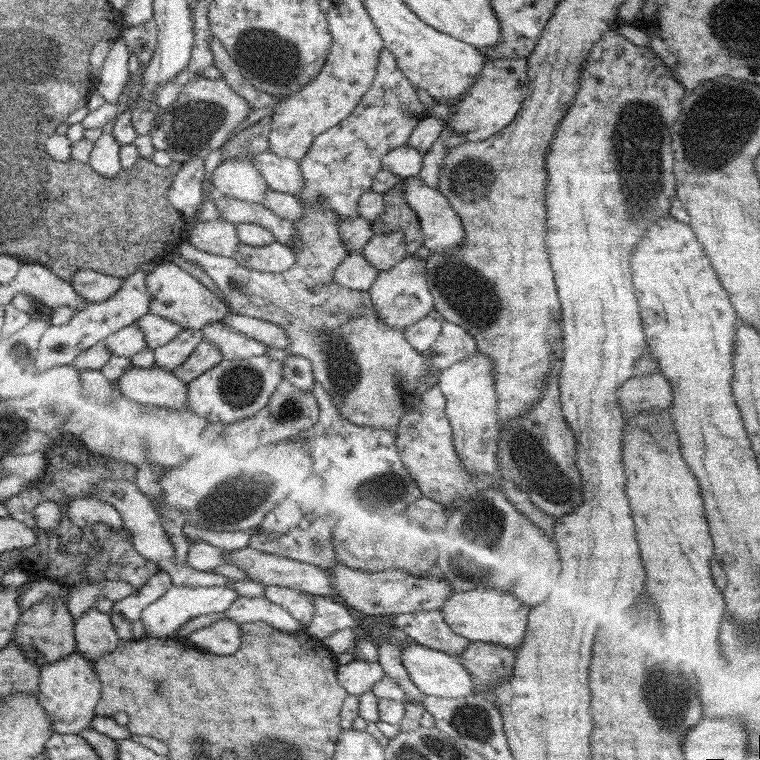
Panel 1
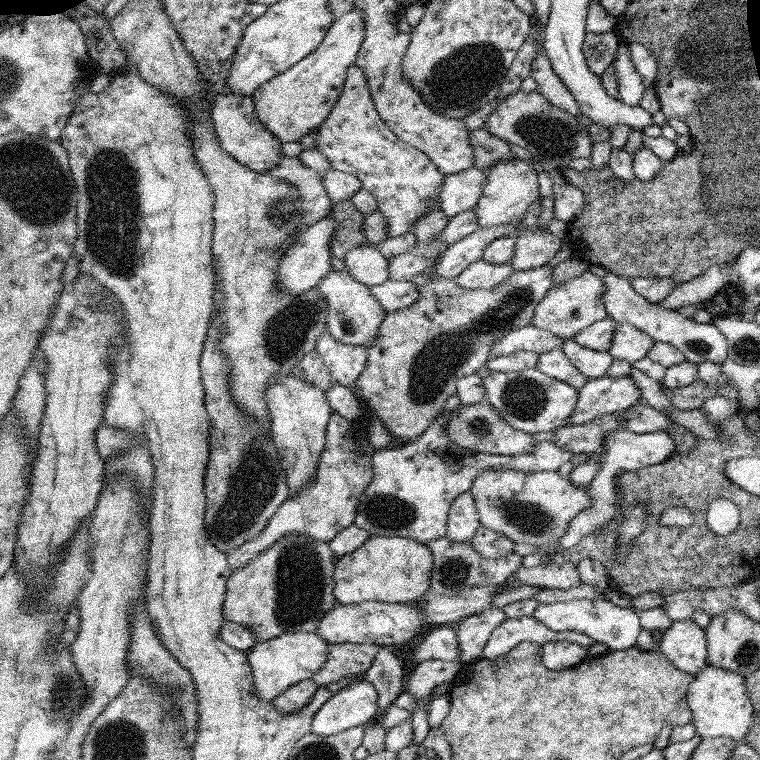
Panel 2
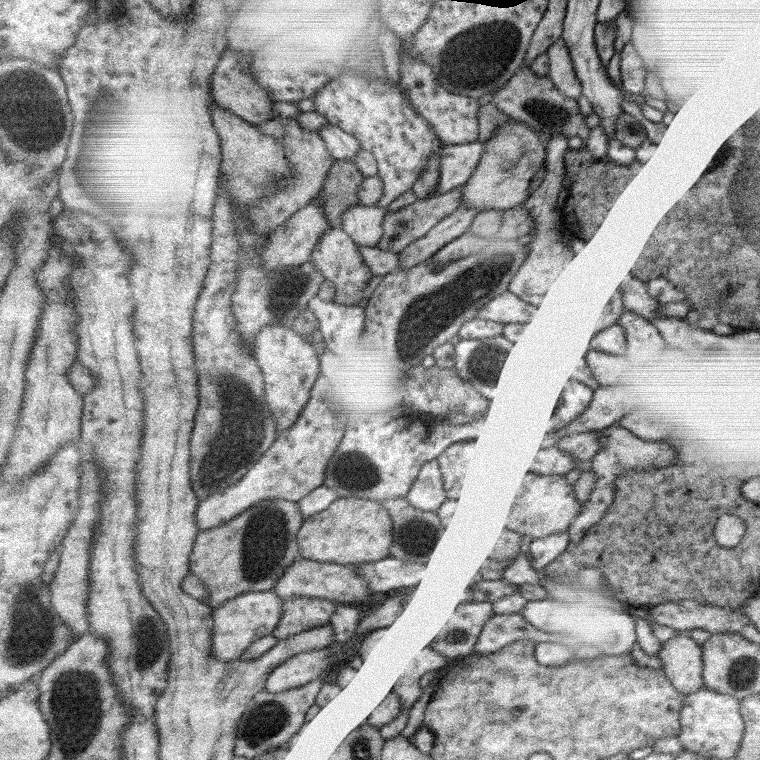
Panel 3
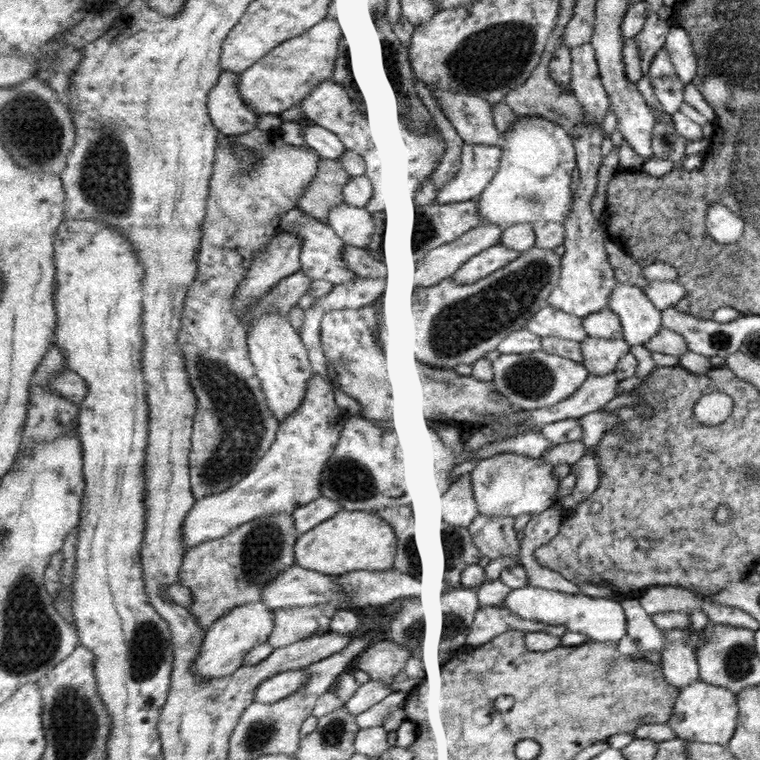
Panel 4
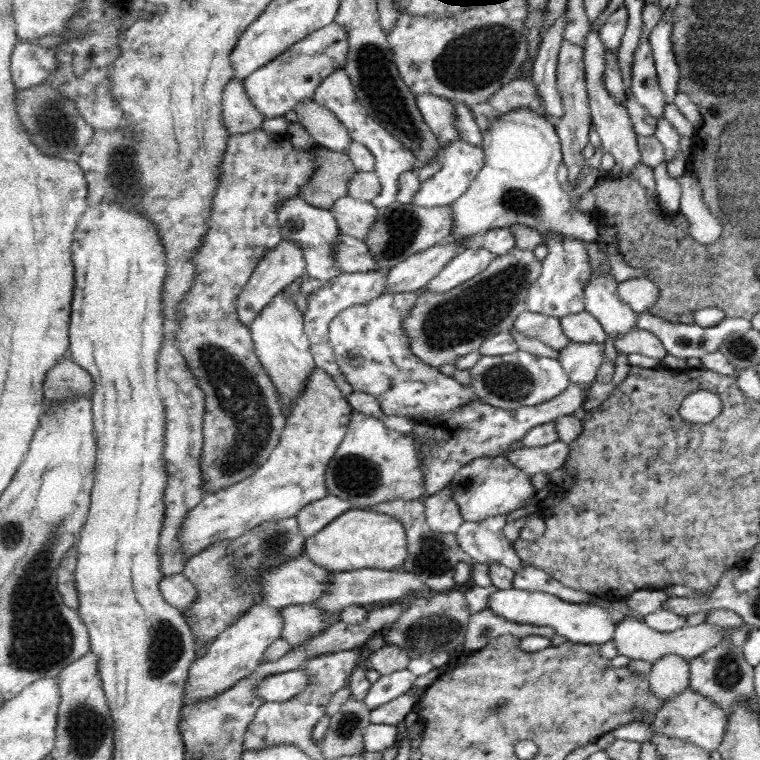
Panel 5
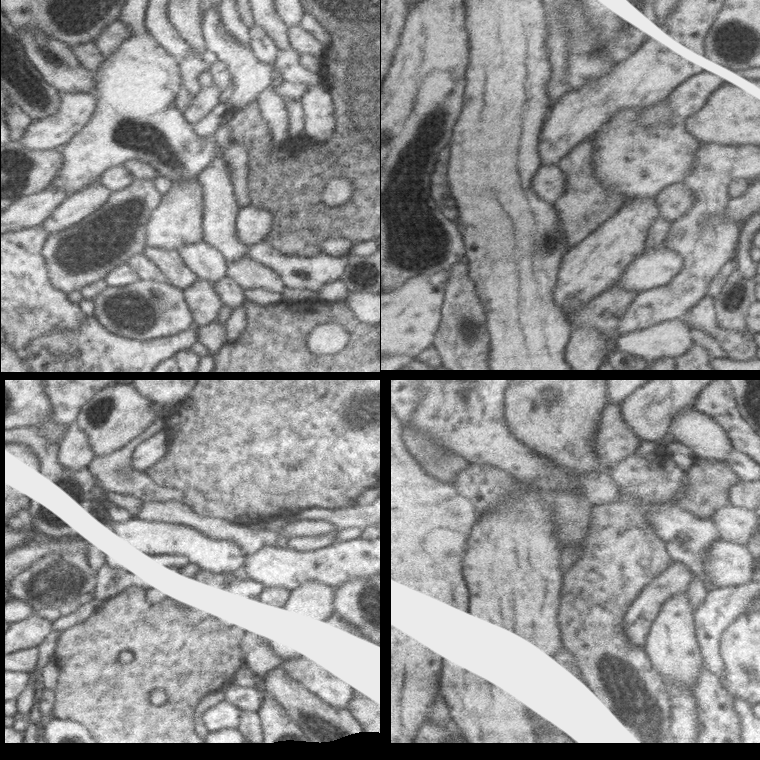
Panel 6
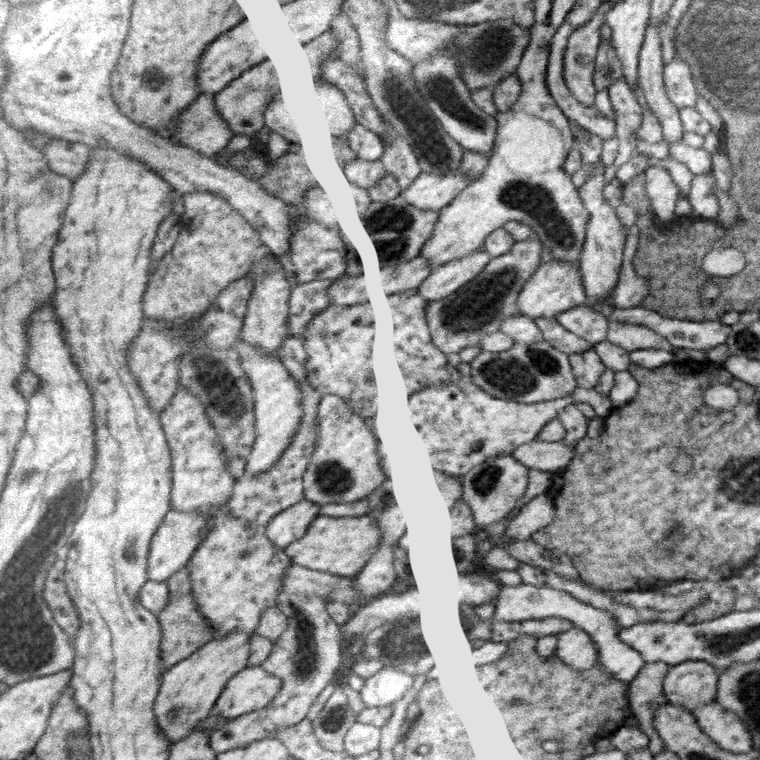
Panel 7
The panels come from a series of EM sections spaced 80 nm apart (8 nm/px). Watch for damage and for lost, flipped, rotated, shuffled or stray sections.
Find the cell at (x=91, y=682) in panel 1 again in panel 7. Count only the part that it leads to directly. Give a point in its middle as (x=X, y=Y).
(x=728, y=732)

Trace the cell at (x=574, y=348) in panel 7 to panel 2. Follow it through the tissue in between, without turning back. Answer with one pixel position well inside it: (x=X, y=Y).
(x=530, y=338)

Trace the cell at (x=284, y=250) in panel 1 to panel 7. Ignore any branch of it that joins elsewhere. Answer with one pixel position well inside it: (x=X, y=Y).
(x=447, y=280)

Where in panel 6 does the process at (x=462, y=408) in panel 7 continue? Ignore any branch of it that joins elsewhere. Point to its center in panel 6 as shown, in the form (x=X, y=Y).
(x=72, y=367)

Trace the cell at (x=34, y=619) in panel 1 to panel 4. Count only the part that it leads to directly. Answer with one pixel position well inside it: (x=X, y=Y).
(x=728, y=659)

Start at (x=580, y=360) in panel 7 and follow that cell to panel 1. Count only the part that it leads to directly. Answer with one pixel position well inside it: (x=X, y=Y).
(x=169, y=357)

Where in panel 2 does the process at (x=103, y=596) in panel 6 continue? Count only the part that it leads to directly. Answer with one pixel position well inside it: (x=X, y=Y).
(x=512, y=633)

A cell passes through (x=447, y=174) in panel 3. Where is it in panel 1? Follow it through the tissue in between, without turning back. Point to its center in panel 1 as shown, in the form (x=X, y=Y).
(x=280, y=175)

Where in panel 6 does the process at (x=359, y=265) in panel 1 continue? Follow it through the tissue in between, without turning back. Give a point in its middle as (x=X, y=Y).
(x=730, y=565)

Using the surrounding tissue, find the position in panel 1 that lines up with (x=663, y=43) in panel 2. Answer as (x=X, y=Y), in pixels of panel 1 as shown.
(x=76, y=44)

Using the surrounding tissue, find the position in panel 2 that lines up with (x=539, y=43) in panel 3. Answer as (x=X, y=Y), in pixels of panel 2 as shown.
(x=521, y=63)

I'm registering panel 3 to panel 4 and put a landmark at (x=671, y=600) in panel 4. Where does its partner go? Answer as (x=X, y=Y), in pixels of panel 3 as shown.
(x=679, y=615)

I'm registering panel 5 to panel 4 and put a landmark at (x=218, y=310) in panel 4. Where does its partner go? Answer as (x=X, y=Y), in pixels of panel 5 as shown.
(x=227, y=309)

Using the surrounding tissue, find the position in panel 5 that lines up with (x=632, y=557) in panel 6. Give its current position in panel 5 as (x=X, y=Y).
(x=242, y=241)

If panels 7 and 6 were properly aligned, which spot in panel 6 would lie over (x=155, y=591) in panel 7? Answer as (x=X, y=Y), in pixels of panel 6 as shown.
(x=543, y=181)

